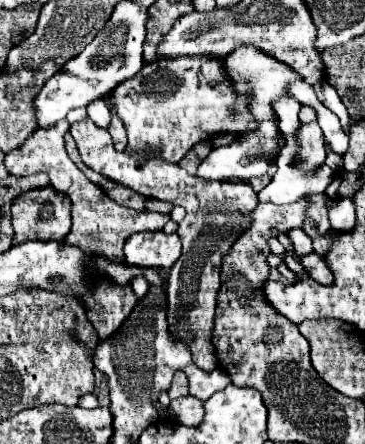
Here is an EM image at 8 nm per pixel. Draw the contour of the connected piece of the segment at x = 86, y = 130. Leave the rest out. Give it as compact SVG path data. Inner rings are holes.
M82 118L70 124L70 134L76 140L82 162L94 172L108 176L146 198L168 200L176 206L184 206L186 218L184 224L178 226L182 256L170 268L168 278L168 324L170 332L178 340L182 340L182 336L176 332L176 326L186 326L186 334L194 334L196 340L190 342L184 338L182 342L190 346L196 366L206 372L214 370L218 364L214 362L214 346L210 346L210 326L214 324L222 254L226 254L234 240L238 240L238 234L250 226L254 208L258 206L256 192L248 184L204 180L200 176L192 176L178 164L170 164L160 158L158 152L116 152L110 134L104 132L104 128L98 128L90 118Z

